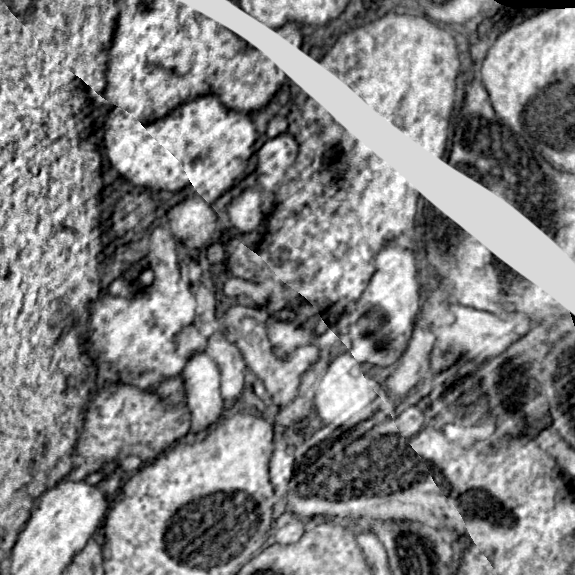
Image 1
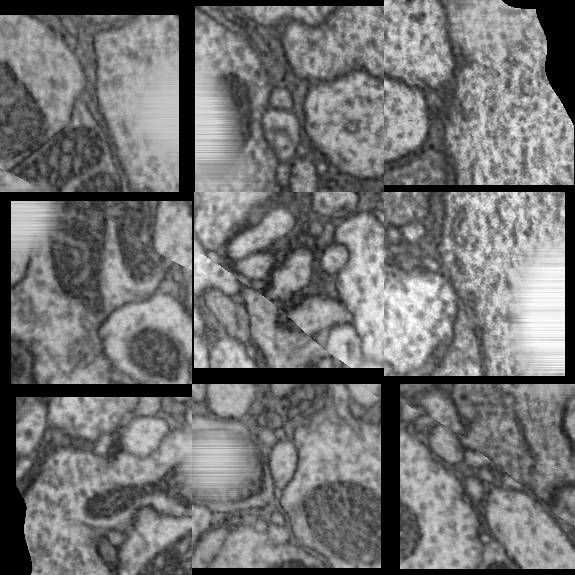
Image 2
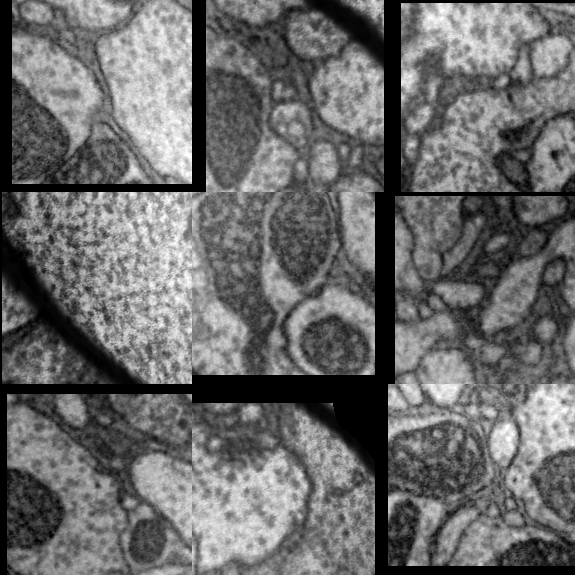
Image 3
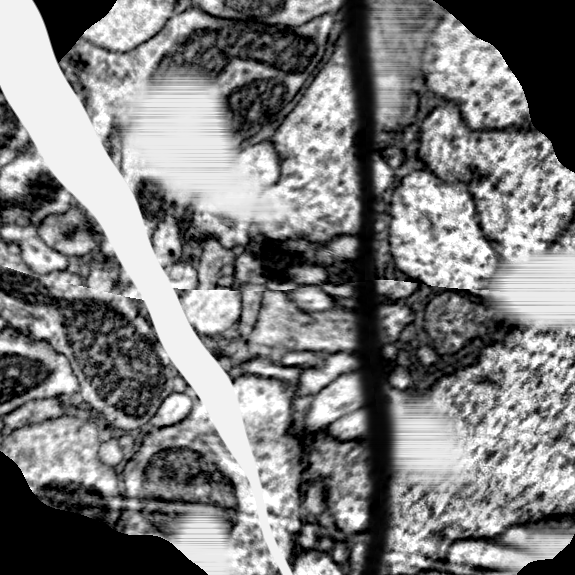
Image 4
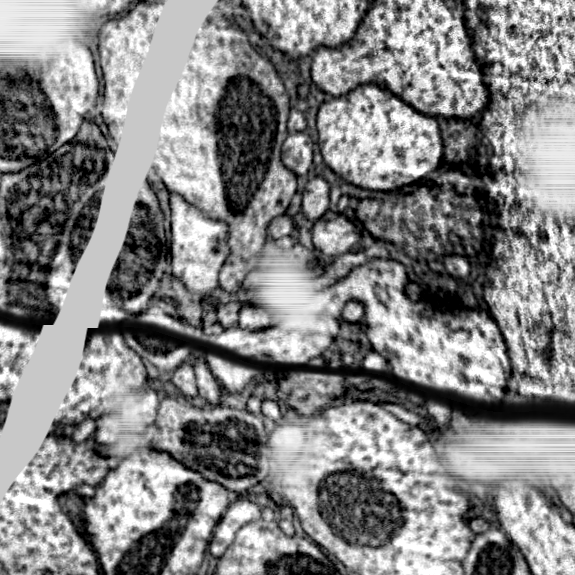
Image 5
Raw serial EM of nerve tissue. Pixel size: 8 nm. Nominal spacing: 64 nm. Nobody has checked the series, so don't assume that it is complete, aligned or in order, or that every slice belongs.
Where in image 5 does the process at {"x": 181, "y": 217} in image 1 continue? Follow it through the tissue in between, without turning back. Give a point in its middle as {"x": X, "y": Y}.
{"x": 333, "y": 235}

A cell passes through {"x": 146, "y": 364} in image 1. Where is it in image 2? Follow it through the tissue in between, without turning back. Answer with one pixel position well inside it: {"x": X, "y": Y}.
{"x": 389, "y": 316}

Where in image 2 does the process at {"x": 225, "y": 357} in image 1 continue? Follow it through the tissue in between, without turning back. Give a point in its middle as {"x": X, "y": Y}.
{"x": 352, "y": 475}

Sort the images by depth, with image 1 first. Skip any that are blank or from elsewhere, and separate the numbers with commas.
1, 4, 2, 3, 5

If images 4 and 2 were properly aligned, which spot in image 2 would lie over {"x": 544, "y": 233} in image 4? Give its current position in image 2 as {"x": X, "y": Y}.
{"x": 436, "y": 34}

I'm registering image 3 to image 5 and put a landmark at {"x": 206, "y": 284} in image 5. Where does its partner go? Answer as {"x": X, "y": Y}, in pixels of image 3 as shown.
{"x": 402, "y": 267}

